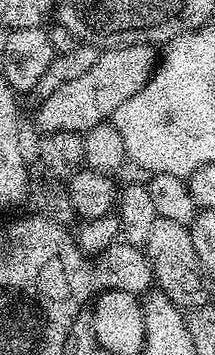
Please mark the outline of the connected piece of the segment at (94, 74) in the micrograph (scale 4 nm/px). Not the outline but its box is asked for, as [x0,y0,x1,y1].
[34,43,158,135]

